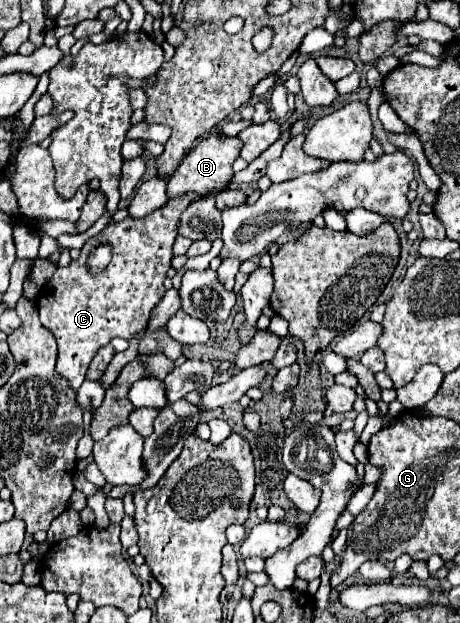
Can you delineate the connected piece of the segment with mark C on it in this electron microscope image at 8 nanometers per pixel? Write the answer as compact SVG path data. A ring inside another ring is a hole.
M182 196L178 200L168 200L168 204L150 216L110 222L98 236L86 242L78 260L72 260L72 264L66 268L58 268L52 280L42 286L38 294L40 322L54 334L58 342L56 372L68 380L72 390L80 388L88 364L102 346L116 336L130 338L134 332L146 328L152 308L166 292L162 282L172 266L172 244L178 234L180 214L196 198L198 196ZM104 240L112 244L112 262L104 272L90 276L86 256L98 242Z

